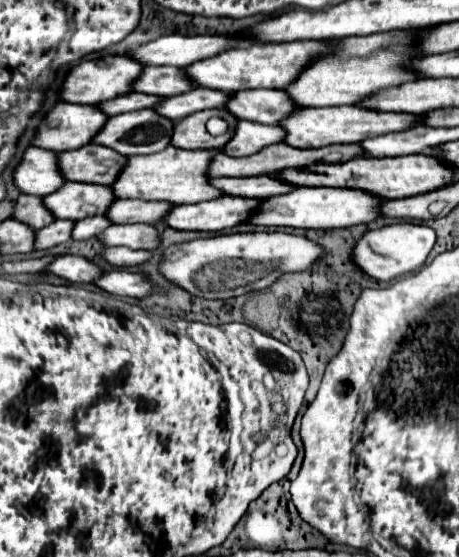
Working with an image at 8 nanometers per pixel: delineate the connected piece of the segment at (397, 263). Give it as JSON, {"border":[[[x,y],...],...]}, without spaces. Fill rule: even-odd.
{"border":[[[399,222],[399,224],[389,224],[381,226],[375,230],[367,230],[355,244],[351,258],[355,260],[357,268],[365,272],[367,276],[379,280],[379,282],[389,282],[397,276],[415,272],[421,268],[427,260],[427,254],[431,252],[435,244],[435,230],[423,224],[411,224],[411,222]]]}

